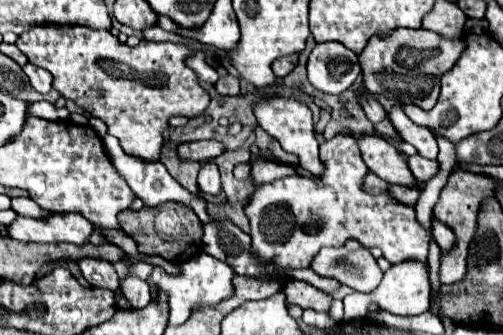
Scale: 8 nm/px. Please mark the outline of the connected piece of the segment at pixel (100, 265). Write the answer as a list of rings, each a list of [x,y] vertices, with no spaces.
[[[83,258],[79,260],[79,268],[83,278],[97,288],[107,288],[107,290],[117,290],[119,288],[119,276],[113,268],[111,262],[107,260],[95,260],[95,258]]]

